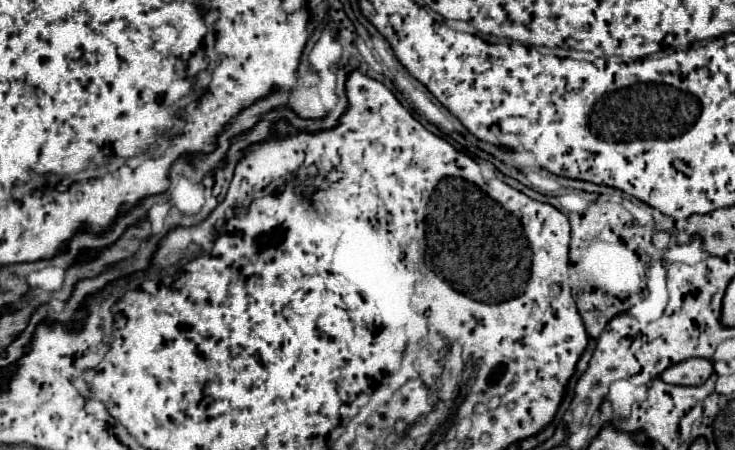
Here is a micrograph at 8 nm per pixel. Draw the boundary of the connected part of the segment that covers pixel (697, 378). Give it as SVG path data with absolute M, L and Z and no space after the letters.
M689 358L689 360L683 360L681 364L669 366L661 374L661 380L667 384L677 384L677 386L699 386L711 374L713 374L713 364L709 360Z

